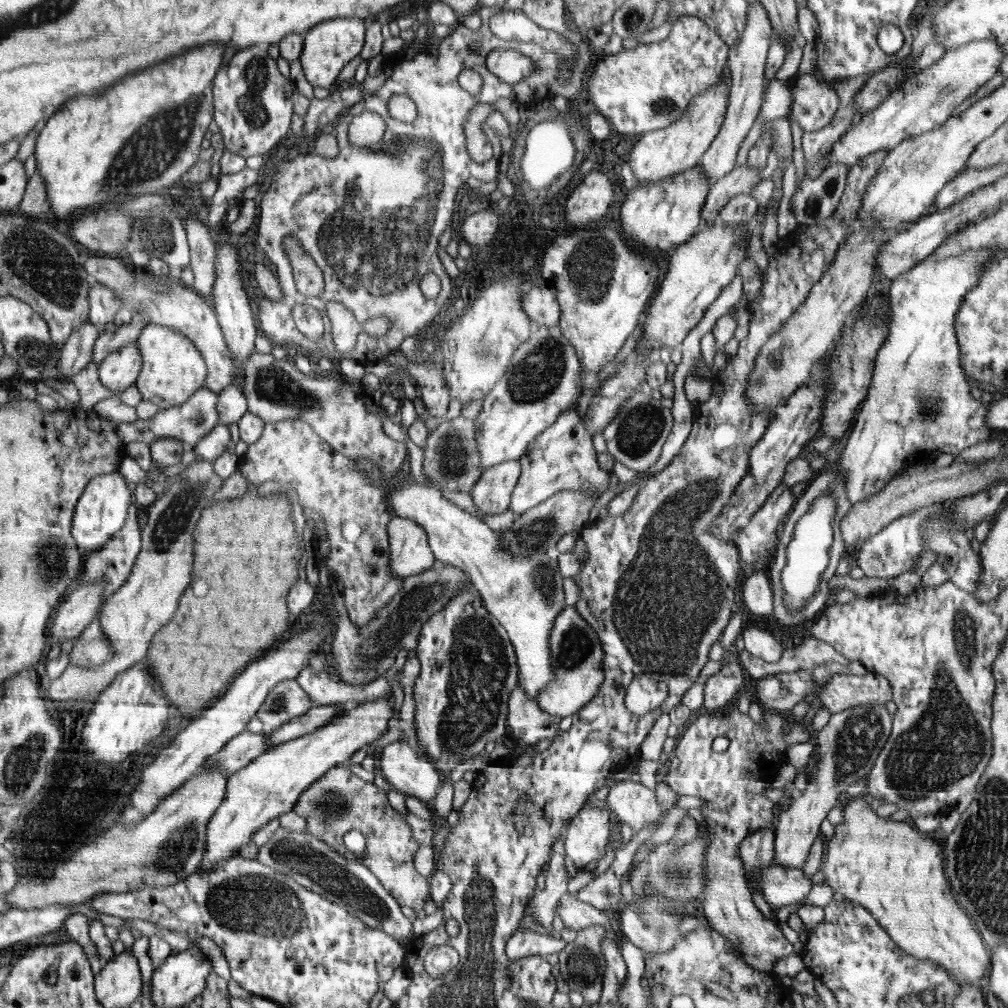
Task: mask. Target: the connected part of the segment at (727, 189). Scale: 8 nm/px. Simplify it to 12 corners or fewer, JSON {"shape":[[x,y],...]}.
{"shape":[[743,164],[713,183],[702,221],[715,222],[733,196],[750,195],[760,172]]}

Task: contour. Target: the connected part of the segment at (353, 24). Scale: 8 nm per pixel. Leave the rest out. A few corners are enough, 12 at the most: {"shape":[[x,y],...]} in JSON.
{"shape":[[362,19],[320,23],[303,34],[300,61],[328,89],[364,46]]}

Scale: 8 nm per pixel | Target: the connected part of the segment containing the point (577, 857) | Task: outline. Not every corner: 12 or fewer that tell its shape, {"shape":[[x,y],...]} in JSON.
{"shape":[[585,807],[563,845],[577,870],[608,852],[608,809]]}

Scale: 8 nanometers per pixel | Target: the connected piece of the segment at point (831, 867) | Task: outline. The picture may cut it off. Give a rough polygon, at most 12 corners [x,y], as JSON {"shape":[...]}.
{"shape":[[846,798],[826,884],[910,956],[985,984],[930,833]]}

